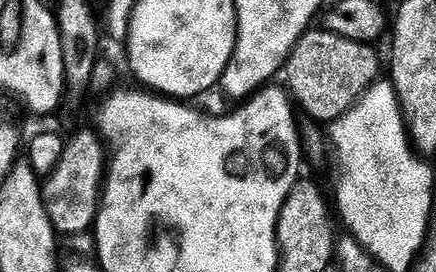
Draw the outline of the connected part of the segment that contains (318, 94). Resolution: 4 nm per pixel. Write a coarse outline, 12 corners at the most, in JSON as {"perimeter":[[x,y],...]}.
{"perimeter":[[316,28],[284,67],[316,122],[343,119],[379,79],[371,45]]}

